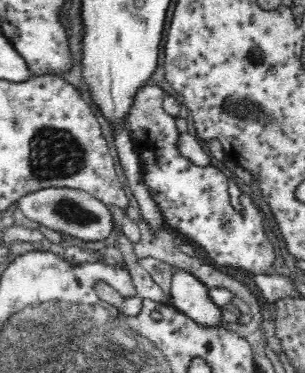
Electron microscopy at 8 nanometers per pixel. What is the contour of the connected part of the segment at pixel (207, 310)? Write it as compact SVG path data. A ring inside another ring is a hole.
M179 270L172 279L169 292L169 306L188 315L193 321L204 326L222 326L222 311L216 307L198 279Z

